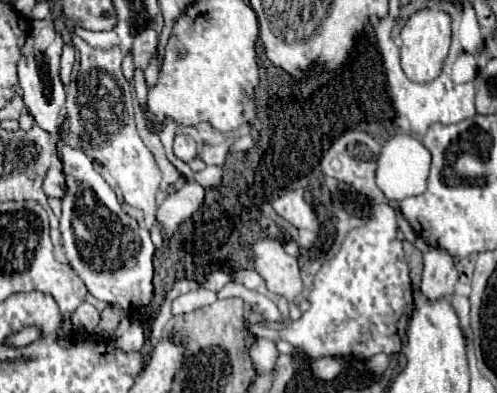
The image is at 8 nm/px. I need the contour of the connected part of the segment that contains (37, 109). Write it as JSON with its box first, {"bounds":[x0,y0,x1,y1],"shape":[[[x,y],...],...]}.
{"bounds":[18,20,64,134],"shape":[[[34,20],[30,34],[24,40],[22,46],[22,58],[18,62],[18,84],[22,90],[22,98],[24,104],[28,106],[28,110],[32,112],[36,124],[44,130],[48,130],[50,134],[58,134],[62,132],[62,116],[60,116],[60,108],[64,106],[64,86],[60,82],[58,70],[60,70],[60,54],[62,54],[62,40],[44,40],[46,36],[50,36],[52,30],[48,30],[46,34],[46,20]]]}

